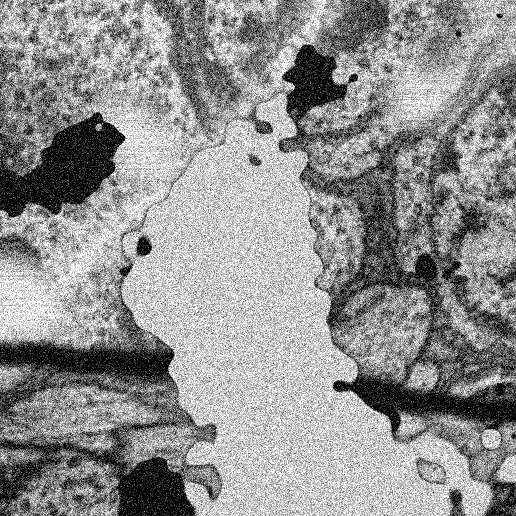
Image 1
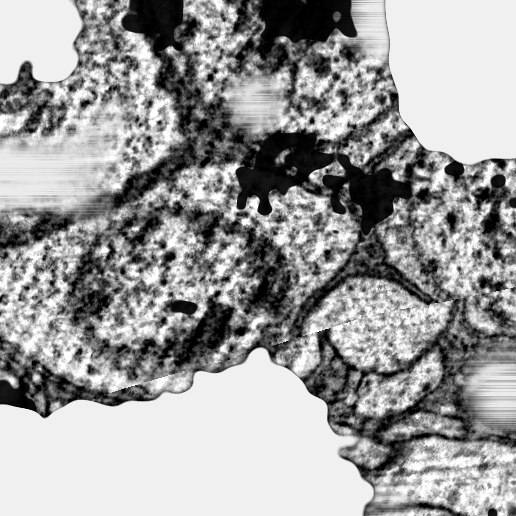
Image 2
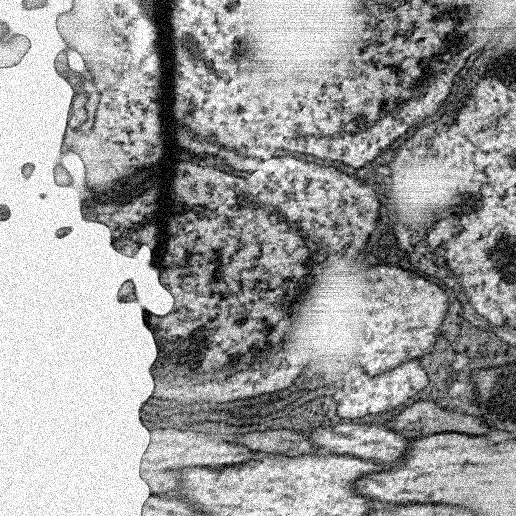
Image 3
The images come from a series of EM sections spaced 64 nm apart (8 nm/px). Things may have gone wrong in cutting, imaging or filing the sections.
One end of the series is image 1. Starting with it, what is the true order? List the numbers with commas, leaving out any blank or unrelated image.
1, 2, 3

